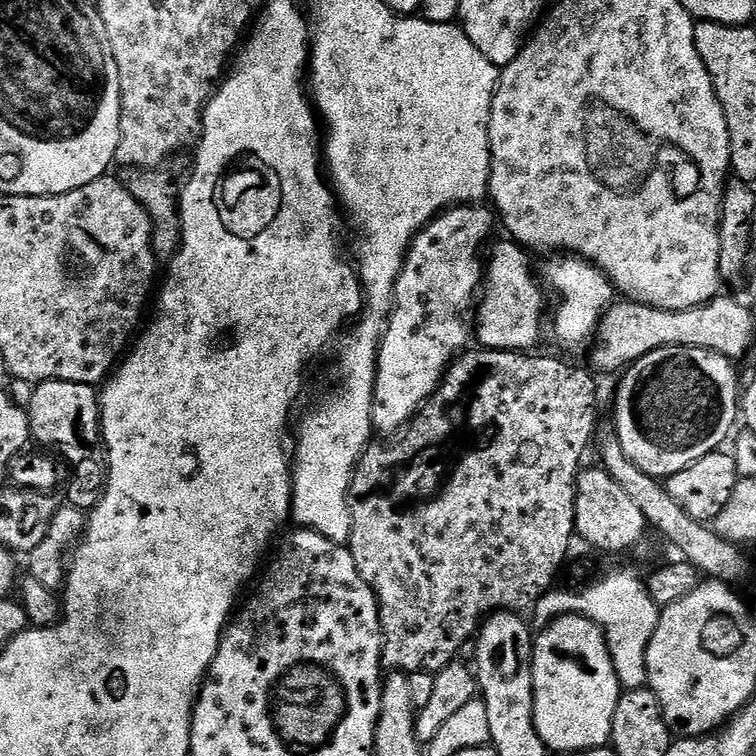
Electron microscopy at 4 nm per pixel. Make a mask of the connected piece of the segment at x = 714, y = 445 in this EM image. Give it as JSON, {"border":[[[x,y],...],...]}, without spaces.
{"border":[[[659,348],[629,364],[616,394],[614,431],[630,462],[646,474],[667,478],[686,470],[698,458],[723,449],[740,416],[742,384],[736,381],[736,368],[722,354],[701,348]]]}

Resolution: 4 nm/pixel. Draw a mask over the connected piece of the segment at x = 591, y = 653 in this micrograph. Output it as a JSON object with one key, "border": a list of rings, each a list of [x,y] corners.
{"border":[[[581,615],[560,616],[551,624],[539,629],[532,649],[534,670],[534,726],[549,753],[580,752],[587,754],[591,748],[605,747],[612,739],[614,710],[622,695],[622,687],[616,676],[611,652],[603,629]]]}

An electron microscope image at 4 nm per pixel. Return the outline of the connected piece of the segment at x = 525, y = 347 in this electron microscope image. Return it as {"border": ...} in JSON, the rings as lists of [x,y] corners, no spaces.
{"border":[[[497,239],[491,245],[490,255],[486,260],[486,291],[474,312],[474,336],[477,341],[480,339],[484,343],[481,345],[488,350],[527,353],[535,349],[532,347],[539,342],[540,331],[543,328],[545,331],[546,328],[545,289],[537,273],[536,276],[532,273],[532,264],[528,261],[529,253],[515,240],[503,239]]]}

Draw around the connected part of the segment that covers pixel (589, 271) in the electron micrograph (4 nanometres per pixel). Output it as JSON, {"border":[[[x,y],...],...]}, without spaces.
{"border":[[[552,258],[542,272],[542,280],[549,289],[560,295],[560,305],[556,308],[556,321],[551,321],[550,332],[564,348],[580,348],[597,335],[600,320],[612,307],[618,293],[604,272],[598,271],[593,264],[579,258]]]}

